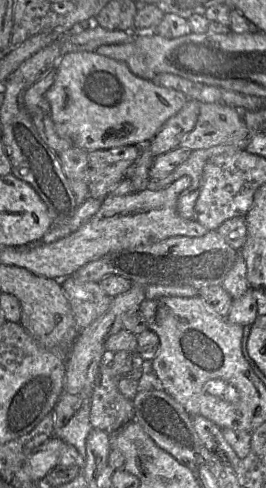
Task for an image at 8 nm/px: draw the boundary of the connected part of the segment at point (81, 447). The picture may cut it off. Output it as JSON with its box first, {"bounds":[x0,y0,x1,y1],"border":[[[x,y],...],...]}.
{"bounds":[53,398,93,458],"border":[[[85,398],[83,404],[69,422],[62,428],[55,430],[53,437],[74,446],[83,458],[86,457],[86,439],[93,427],[90,424],[90,402]]]}

